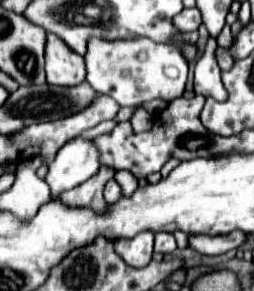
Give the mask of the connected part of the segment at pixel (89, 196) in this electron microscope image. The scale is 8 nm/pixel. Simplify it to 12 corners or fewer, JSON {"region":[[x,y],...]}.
{"region":[[107,165],[97,175],[63,191],[57,199],[69,207],[105,213],[103,185],[115,171]]}

